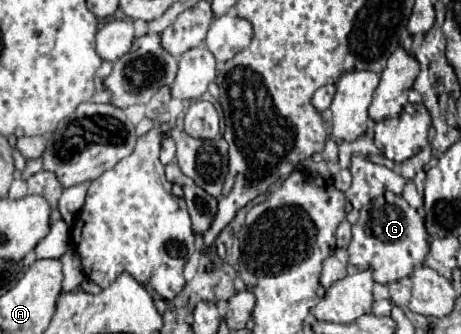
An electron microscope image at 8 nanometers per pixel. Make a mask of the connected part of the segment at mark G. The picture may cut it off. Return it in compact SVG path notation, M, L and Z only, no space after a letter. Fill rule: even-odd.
M390 191L360 209L360 219L356 225L352 225L352 233L354 237L348 247L348 261L358 269L372 267L376 283L392 283L408 277L412 269L422 265L424 257L428 255L428 233L424 219L400 195Z

